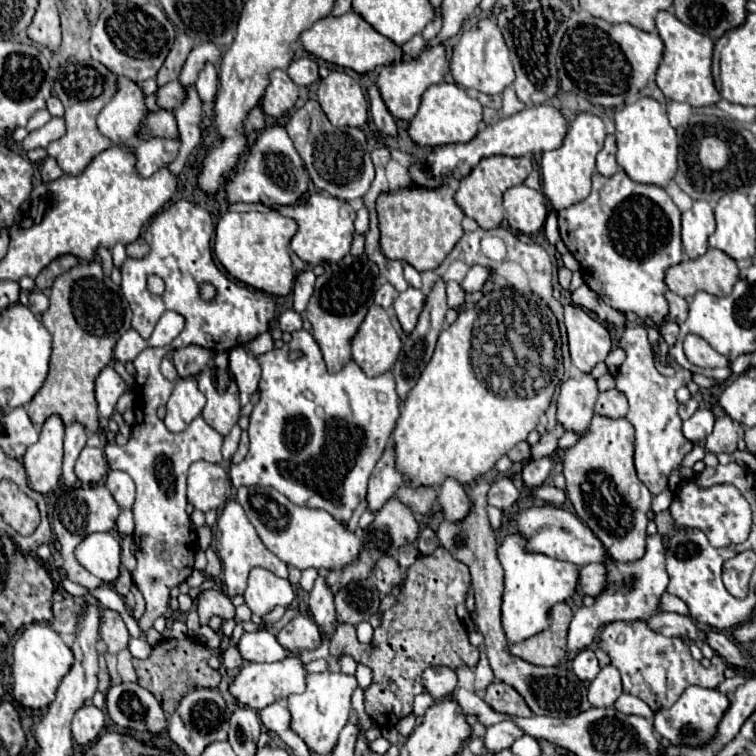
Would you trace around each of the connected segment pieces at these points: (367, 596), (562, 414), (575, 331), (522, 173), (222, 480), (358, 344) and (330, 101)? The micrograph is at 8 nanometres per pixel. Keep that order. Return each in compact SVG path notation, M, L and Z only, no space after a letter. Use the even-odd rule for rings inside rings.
M370 580L350 582L334 596L336 620L342 624L360 624L370 620L380 608L380 592Z
M590 374L566 380L558 396L558 422L566 430L584 434L590 426L598 394L600 392L596 388L596 380Z
M564 306L564 324L568 330L568 346L572 364L582 370L590 372L598 362L604 362L612 340L608 330L590 318L580 306Z
M488 156L482 158L468 176L460 180L460 188L456 190L456 202L462 208L462 212L478 222L480 228L490 230L498 228L502 218L504 218L504 208L502 208L502 196L508 188L518 186L526 180L526 176L532 172L532 162L530 158L512 158L512 156Z
M196 462L188 472L188 502L202 512L222 508L232 496L228 472L210 462Z
M372 306L352 340L352 360L368 376L378 376L392 370L402 348L388 312L382 306Z
M332 70L318 86L318 102L328 120L338 126L364 126L368 120L368 102L360 84L342 70Z

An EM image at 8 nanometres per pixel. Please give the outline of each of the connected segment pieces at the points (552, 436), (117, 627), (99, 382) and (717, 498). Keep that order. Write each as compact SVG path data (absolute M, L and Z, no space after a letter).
M556 424L556 428L552 432L546 432L538 444L532 446L532 458L542 458L542 456L550 456L556 448L558 448L558 440L564 434L564 428L560 424Z
M102 610L102 626L100 626L100 636L108 646L110 654L118 654L128 646L130 634L128 628L122 620L122 616L114 610Z
M106 366L100 372L100 376L96 378L96 402L98 402L100 416L110 418L114 408L116 408L118 398L126 392L130 392L130 388L124 382L124 378L118 376L112 366Z
M686 480L682 490L674 496L670 512L672 512L676 526L700 528L708 536L710 544L716 548L744 542L748 538L750 526L752 526L750 506L732 484L720 484L720 486L714 486L708 490L698 490L694 480Z

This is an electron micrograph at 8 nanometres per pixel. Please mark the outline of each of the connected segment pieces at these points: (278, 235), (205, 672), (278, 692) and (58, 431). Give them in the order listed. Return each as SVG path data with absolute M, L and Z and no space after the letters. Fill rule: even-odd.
M276 210L270 212L226 212L216 226L214 254L230 276L272 296L286 296L292 292L296 270L292 266L288 244L296 234L298 224Z
M184 636L184 638L168 638L160 640L154 648L150 658L138 660L134 658L134 668L138 674L138 684L154 694L154 698L160 702L162 710L166 714L172 714L176 706L180 704L182 696L196 690L196 688L216 688L220 684L220 672L210 668L208 660L212 656L220 656L220 648L208 648L194 636Z
M298 656L286 658L284 662L272 662L272 664L248 662L234 676L228 690L238 700L238 704L250 706L254 710L262 710L268 704L274 704L278 700L288 698L290 694L302 694L304 692L304 678L306 678L306 670L304 670L304 664L300 662Z
M50 416L40 432L40 440L24 454L28 486L40 494L48 494L58 486L62 466L64 424L58 416Z

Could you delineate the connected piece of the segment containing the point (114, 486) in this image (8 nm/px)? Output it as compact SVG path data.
M110 472L106 478L106 486L108 490L112 490L112 496L116 498L120 508L130 508L134 504L136 488L126 472Z

